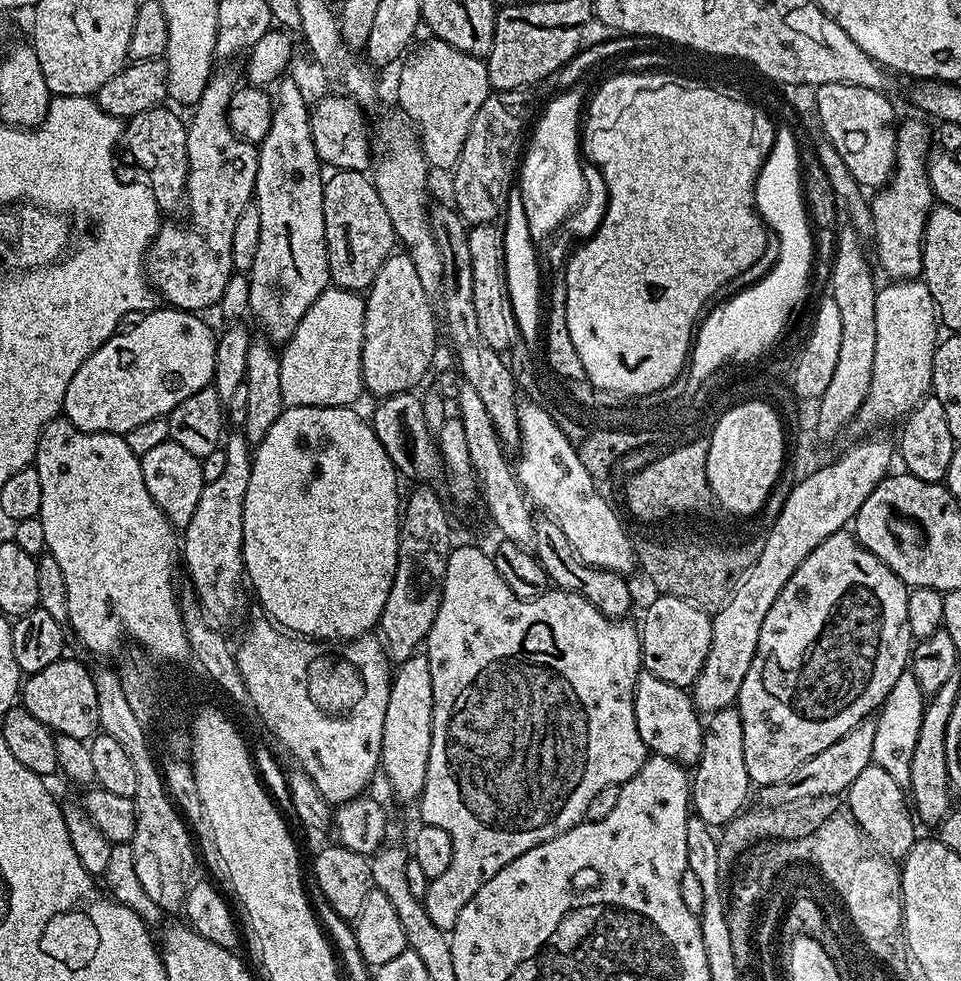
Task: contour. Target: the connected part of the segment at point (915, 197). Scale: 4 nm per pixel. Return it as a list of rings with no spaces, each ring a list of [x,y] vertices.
[[[899,128],[896,130],[896,166],[892,170],[892,177],[888,179],[888,183],[884,185],[883,188],[879,189],[871,197],[871,210],[872,210],[872,228],[871,235],[876,235],[876,256],[874,252],[874,260],[878,265],[880,263],[880,268],[882,271],[888,275],[887,279],[889,281],[895,282],[897,280],[915,280],[924,271],[924,231],[926,230],[926,222],[928,221],[928,215],[931,214],[934,207],[934,197],[932,194],[932,186],[930,184],[930,178],[928,177],[928,157],[930,152],[920,152],[920,148],[908,148],[908,128]]]

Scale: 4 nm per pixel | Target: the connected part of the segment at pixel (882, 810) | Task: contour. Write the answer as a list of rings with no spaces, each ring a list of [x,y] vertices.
[[[875,762],[870,763],[866,770],[862,770],[862,774],[858,774],[858,778],[854,778],[846,793],[846,806],[854,814],[860,829],[871,838],[872,843],[885,857],[897,862],[903,861],[908,851],[915,846],[918,839],[918,824],[906,799],[905,789],[898,782],[894,782],[894,778],[890,778],[890,774],[882,770],[882,766]]]

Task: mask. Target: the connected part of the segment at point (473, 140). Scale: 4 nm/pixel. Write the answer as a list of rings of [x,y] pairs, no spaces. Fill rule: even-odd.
[[[520,90],[489,91],[486,102],[482,102],[478,114],[474,114],[474,122],[470,122],[470,134],[466,134],[462,154],[451,173],[452,196],[456,199],[454,208],[465,225],[491,224],[499,212],[501,215],[505,211],[518,176],[522,141],[526,136],[524,123],[528,120],[528,108],[524,105],[524,95]]]

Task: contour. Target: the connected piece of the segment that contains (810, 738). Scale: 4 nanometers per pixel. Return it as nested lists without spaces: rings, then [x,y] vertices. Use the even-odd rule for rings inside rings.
[[[843,530],[830,534],[812,553],[802,562],[785,586],[782,587],[778,598],[774,600],[766,620],[762,622],[762,630],[758,637],[758,646],[754,651],[754,660],[742,681],[742,690],[738,697],[738,707],[742,718],[742,746],[746,750],[746,770],[749,781],[753,785],[767,786],[788,780],[814,754],[822,754],[826,746],[834,746],[842,734],[850,734],[854,726],[869,719],[883,704],[884,699],[894,690],[894,682],[909,667],[910,664],[910,633],[906,618],[906,602],[909,587],[903,584],[892,571],[884,565],[870,550],[866,550],[856,541],[851,531]]]

